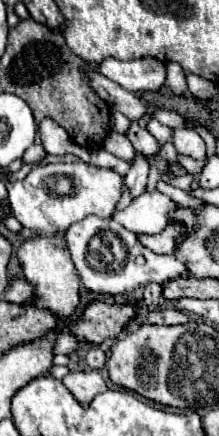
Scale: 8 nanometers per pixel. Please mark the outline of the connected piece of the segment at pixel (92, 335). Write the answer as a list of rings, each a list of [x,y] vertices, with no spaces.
[[[94,301],[84,311],[82,317],[76,321],[74,333],[80,341],[90,343],[104,343],[106,339],[116,339],[124,325],[138,315],[138,303],[102,303]]]

